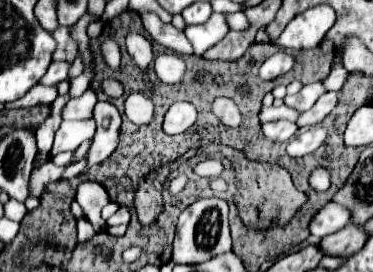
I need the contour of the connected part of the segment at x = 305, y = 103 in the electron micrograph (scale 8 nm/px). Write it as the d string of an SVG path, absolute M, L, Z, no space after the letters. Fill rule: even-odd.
M321 82L305 84L299 94L295 94L295 96L285 96L285 104L291 106L291 108L297 108L297 110L301 110L301 112L305 112L305 110L309 110L309 108L317 102L317 98L319 98L323 92L325 92L325 88L323 88Z

